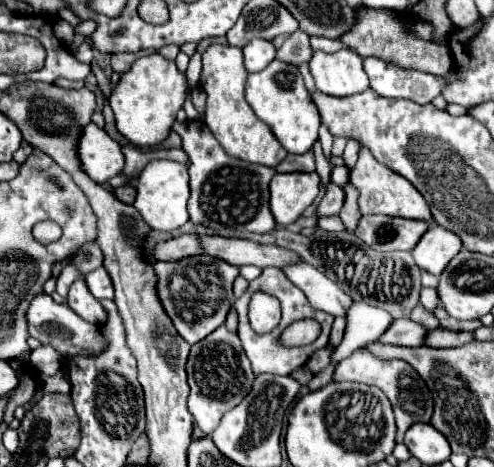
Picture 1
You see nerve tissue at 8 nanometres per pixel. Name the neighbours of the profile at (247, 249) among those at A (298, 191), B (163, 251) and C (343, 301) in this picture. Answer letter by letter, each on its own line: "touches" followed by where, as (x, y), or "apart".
A: apart
B: touches (200, 244)
C: touches (289, 262)

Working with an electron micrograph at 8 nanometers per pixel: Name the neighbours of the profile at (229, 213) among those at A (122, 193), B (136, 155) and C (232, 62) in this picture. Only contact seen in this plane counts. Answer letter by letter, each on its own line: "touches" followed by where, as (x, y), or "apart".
A: apart
B: touches (185, 155)
C: touches (227, 152)

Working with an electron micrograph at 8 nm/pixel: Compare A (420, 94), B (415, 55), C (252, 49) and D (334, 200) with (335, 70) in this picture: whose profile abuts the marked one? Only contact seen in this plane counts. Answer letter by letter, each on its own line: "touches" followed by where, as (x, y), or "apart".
A: touches (365, 71)
B: touches (356, 52)
C: apart
D: apart

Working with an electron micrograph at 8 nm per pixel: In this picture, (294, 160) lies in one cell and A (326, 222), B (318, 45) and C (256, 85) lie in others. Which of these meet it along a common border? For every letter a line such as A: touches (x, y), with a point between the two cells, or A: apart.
A: apart
B: apart
C: touches (299, 153)

